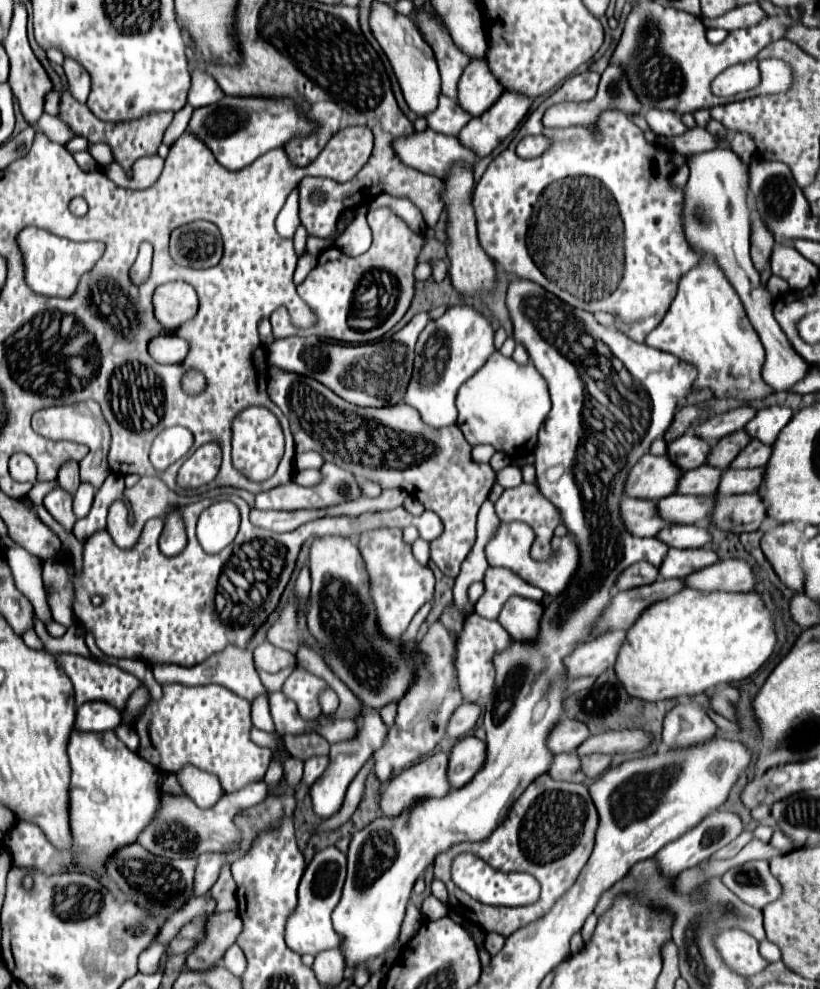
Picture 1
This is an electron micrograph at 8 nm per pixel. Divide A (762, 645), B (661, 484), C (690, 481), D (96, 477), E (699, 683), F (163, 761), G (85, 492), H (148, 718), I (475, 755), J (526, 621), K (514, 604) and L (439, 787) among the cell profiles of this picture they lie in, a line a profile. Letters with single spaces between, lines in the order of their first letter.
A E
B
C
D
F H
G
I
J K
L

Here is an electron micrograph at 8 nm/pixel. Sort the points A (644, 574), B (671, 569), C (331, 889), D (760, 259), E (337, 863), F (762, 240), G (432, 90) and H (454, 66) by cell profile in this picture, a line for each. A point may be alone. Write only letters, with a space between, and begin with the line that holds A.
A
B
C E
D F
G
H

